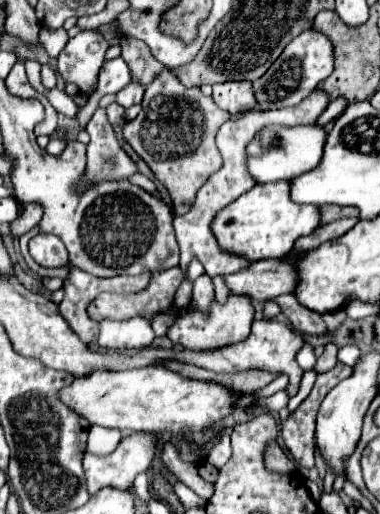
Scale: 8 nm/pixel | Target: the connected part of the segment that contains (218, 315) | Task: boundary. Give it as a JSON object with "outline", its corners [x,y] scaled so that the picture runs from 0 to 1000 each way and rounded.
{"outline":[[[608,572],[597,591],[571,591],[561,588],[555,595],[555,615],[534,615],[529,607],[497,599],[471,603],[471,619],[466,626],[445,638],[439,654],[455,669],[482,673],[487,681],[508,681],[508,685],[529,685],[529,681],[566,681],[566,677],[587,677],[603,669],[624,669],[639,665],[655,654],[661,642],[661,626],[666,626],[666,595],[661,595],[661,580],[634,580]]]}

